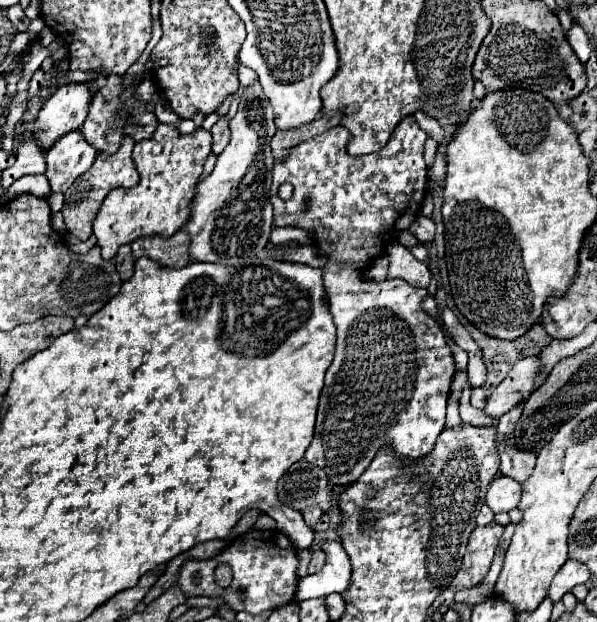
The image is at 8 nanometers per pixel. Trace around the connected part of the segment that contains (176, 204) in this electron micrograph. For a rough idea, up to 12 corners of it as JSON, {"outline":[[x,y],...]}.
{"outline":[[158,125],[94,221],[106,261],[188,223],[210,131]]}

